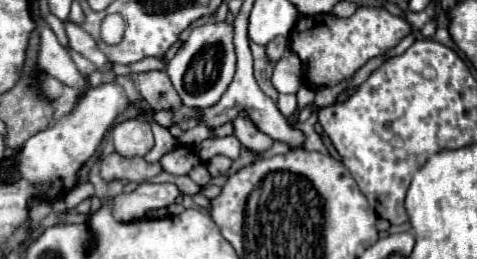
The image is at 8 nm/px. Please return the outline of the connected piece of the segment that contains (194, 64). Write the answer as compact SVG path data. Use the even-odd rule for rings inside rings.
M208 23L192 29L188 41L182 43L178 53L166 65L166 73L182 99L182 105L198 109L210 107L226 93L236 71L236 53L232 45L232 27L226 23Z

